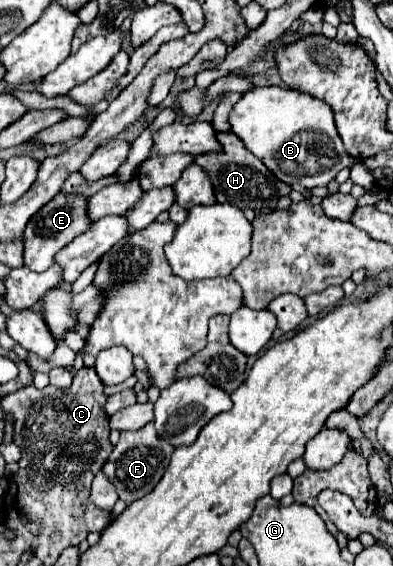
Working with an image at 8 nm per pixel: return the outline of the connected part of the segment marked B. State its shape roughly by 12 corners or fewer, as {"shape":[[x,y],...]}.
{"shape":[[254,88],[232,132],[288,184],[326,186],[354,158],[320,98]]}

